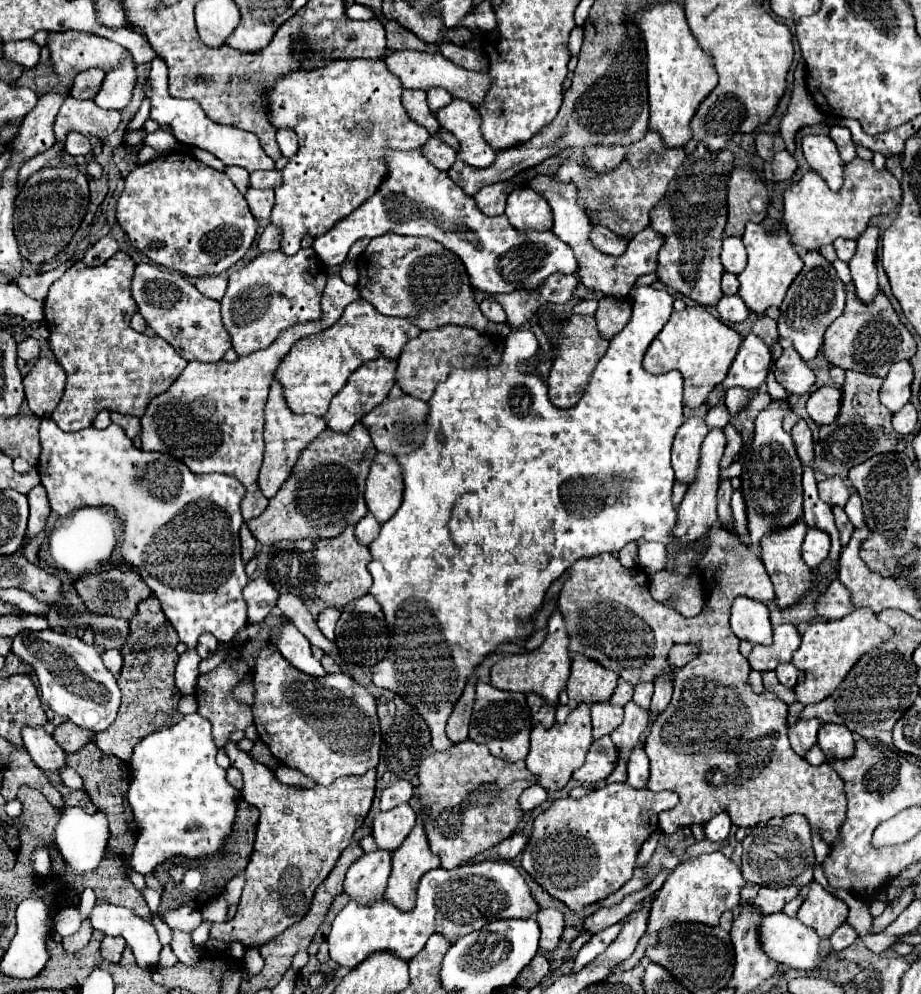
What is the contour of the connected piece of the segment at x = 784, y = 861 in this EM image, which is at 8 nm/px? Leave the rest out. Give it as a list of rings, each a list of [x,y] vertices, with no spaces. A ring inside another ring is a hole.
[[[714,523],[708,535],[696,545],[704,547],[696,569],[710,585],[710,593],[702,613],[692,619],[654,603],[648,593],[648,577],[640,567],[628,569],[610,553],[576,561],[568,571],[570,575],[558,599],[558,609],[566,619],[570,635],[570,651],[600,661],[600,665],[616,671],[631,685],[634,681],[654,681],[658,675],[670,675],[674,683],[672,701],[668,709],[656,717],[644,743],[650,759],[648,789],[676,791],[680,797],[680,803],[672,811],[658,815],[660,829],[670,835],[678,825],[706,823],[722,811],[726,811],[738,827],[760,823],[752,827],[742,841],[744,879],[766,887],[804,887],[812,881],[814,867],[810,827],[820,831],[828,845],[834,843],[847,807],[844,783],[828,763],[812,767],[792,751],[786,735],[788,707],[776,693],[756,695],[746,683],[746,659],[738,651],[740,639],[732,635],[728,617],[732,599],[738,595],[764,603],[774,599],[772,581],[764,563],[746,543],[736,539],[734,533],[722,529],[720,523]],[[708,563],[720,565],[710,567]],[[686,643],[698,647],[698,655],[684,667],[672,667],[668,659],[672,645]],[[696,677],[714,685],[710,703],[700,691],[692,689]],[[696,729],[702,729],[700,733],[704,735],[716,733],[716,739],[706,737],[706,741],[696,741],[692,739]]]

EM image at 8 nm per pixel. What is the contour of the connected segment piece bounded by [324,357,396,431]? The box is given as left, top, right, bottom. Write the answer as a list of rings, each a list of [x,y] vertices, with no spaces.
[[[378,357],[374,361],[364,363],[362,367],[358,367],[348,383],[344,385],[344,389],[332,399],[328,413],[324,415],[324,421],[330,429],[334,431],[350,431],[350,427],[360,421],[368,411],[372,411],[378,403],[382,403],[388,395],[388,391],[394,385],[394,371],[396,371],[396,361],[388,361],[384,357]]]

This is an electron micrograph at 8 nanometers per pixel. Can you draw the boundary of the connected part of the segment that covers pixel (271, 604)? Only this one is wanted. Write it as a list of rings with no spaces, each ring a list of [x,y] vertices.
[[[258,577],[258,579],[252,579],[244,587],[242,595],[244,595],[244,601],[248,605],[248,621],[260,623],[276,607],[278,591],[266,579]]]

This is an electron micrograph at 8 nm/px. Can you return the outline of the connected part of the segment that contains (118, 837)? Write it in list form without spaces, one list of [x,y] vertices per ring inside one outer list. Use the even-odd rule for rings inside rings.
[[[92,741],[92,743],[86,743],[80,751],[72,753],[66,757],[66,763],[82,777],[84,781],[84,791],[88,793],[88,797],[92,799],[92,803],[96,805],[98,811],[102,811],[110,823],[110,841],[108,841],[108,853],[110,855],[122,855],[122,859],[126,861],[124,865],[124,873],[126,877],[134,871],[128,861],[130,861],[130,853],[132,853],[132,847],[136,843],[136,835],[138,835],[138,829],[136,829],[136,821],[132,817],[132,809],[126,801],[126,793],[128,793],[128,787],[130,787],[130,767],[128,763],[124,763],[122,759],[114,757],[114,755],[104,755],[98,745]]]

